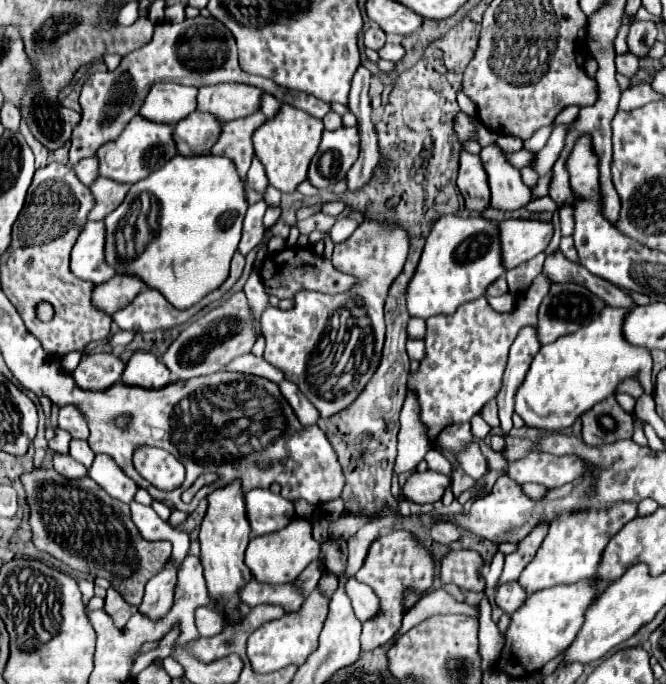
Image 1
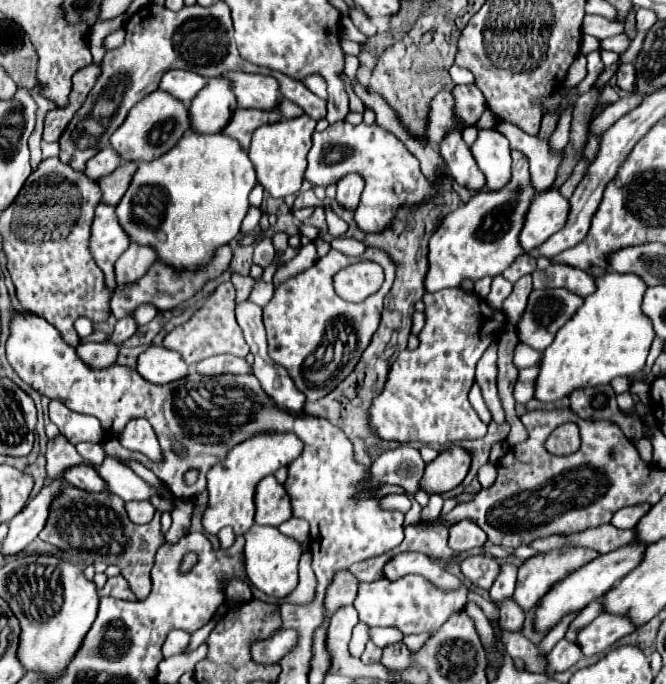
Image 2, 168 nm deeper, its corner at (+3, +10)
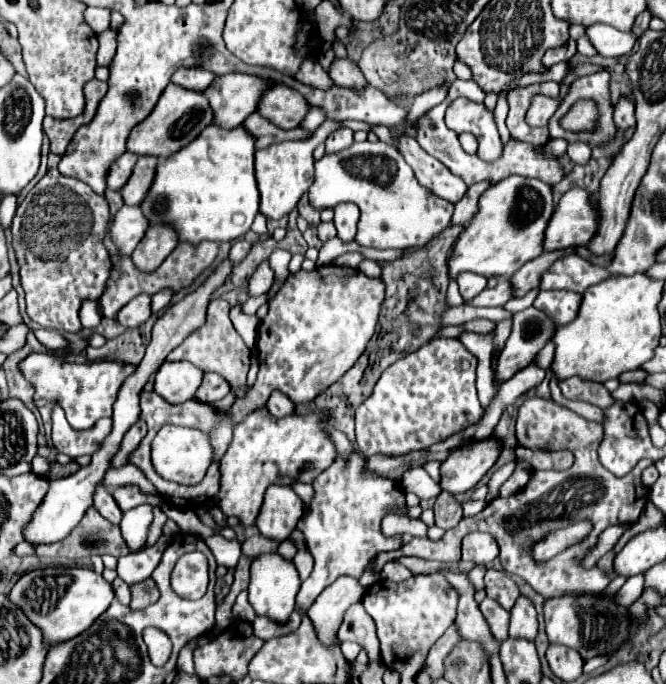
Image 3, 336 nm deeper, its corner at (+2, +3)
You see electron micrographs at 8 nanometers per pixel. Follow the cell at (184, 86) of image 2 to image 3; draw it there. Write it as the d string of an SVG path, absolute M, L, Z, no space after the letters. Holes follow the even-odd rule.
M196 66L196 68L180 68L174 74L174 80L172 82L174 84L182 84L184 88L194 88L198 92L204 92L212 84L214 78L216 76L210 70Z

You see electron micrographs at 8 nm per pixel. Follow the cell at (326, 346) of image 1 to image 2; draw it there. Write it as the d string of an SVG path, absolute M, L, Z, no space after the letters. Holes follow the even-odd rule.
M367 247L365 253L359 257L347 257L345 253L331 249L313 267L287 279L275 289L275 295L269 301L269 305L263 307L269 357L289 371L295 387L303 391L309 401L319 401L321 397L331 393L355 369L357 361L369 347L371 337L379 327L383 299L389 293L393 279L393 259L379 247ZM357 261L379 263L385 271L385 281L381 289L369 295L365 301L349 303L333 291L331 277L339 269Z

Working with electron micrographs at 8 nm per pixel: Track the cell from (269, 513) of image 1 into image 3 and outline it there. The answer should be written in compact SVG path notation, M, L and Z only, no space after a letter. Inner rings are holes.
M274 484L266 490L264 504L256 518L256 526L260 534L268 538L288 540L300 518L302 518L300 496L292 488Z

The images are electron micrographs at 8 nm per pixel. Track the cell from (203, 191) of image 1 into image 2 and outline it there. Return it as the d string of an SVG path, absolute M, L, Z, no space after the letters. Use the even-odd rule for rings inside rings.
M185 133L185 137L181 137L181 141L169 153L165 153L165 157L149 163L139 163L129 189L115 205L115 215L131 243L151 247L157 253L157 259L177 273L197 271L211 263L217 249L239 233L241 221L249 209L247 195L255 183L255 169L237 141L225 137L223 133Z

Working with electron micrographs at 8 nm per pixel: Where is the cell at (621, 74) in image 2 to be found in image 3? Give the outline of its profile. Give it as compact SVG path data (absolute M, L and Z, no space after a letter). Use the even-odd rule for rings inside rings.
M630 96L620 98L614 104L614 122L620 130L628 130L636 126L636 118L634 118L634 102Z

